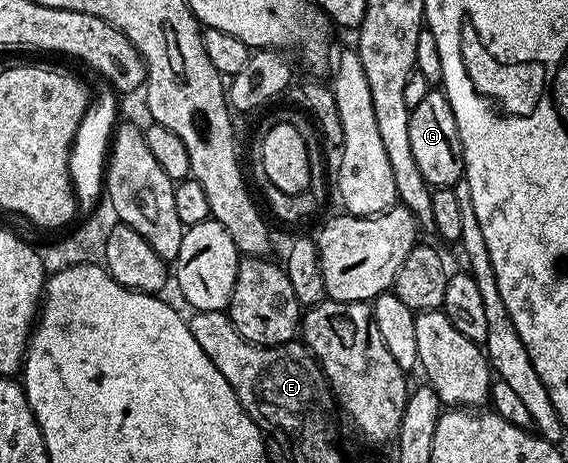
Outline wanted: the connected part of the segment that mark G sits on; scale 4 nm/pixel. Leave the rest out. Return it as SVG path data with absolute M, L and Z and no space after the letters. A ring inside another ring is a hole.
M429 89L428 95L410 111L410 152L418 164L418 172L433 188L452 188L464 178L464 149L458 136L458 124L443 89Z

